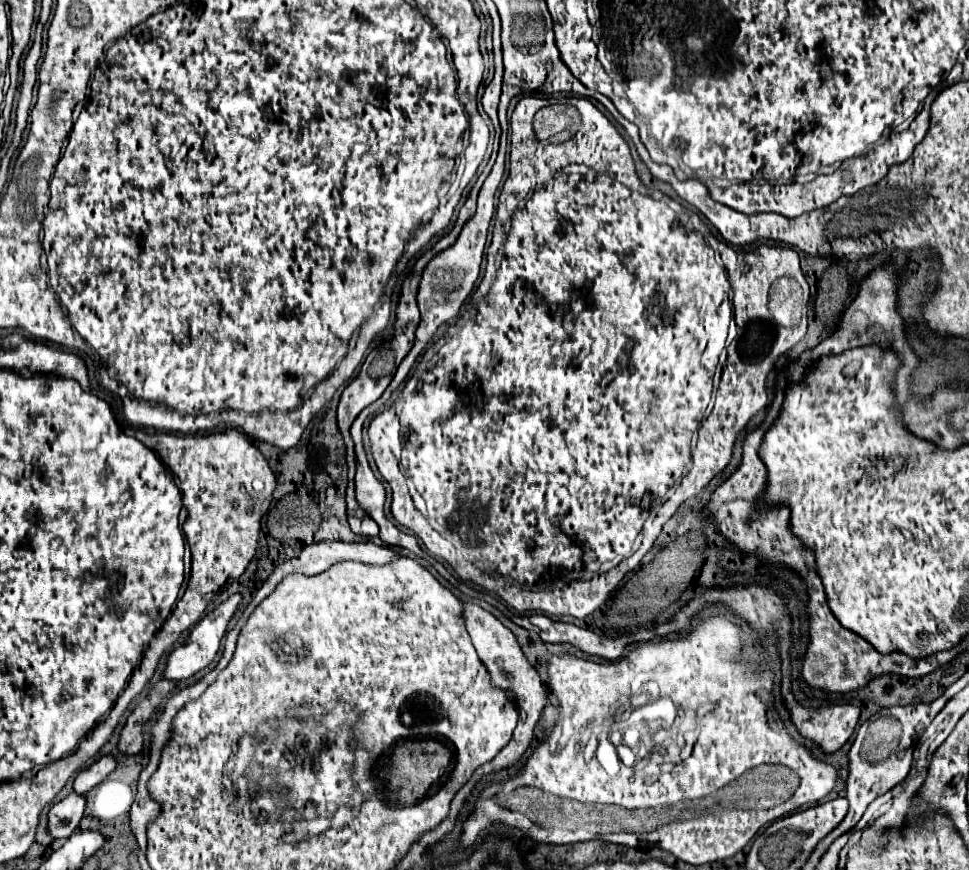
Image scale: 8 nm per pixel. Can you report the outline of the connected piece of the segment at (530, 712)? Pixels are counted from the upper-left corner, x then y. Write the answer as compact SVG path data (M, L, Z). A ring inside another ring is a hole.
M463 604L465 606L465 624L467 624L467 632L477 648L477 654L481 656L483 664L489 668L491 676L493 676L493 684L501 686L509 696L511 700L517 704L517 710L519 710L519 722L517 724L517 730L515 730L515 740L511 740L499 754L497 758L493 758L489 764L483 764L481 766L481 778L487 776L487 774L493 774L493 772L501 772L513 764L517 764L521 760L521 756L525 754L525 750L529 748L531 744L531 738L533 738L533 730L541 718L541 712L547 704L547 688L543 686L541 678L539 678L539 672L535 670L535 666L525 658L517 638L513 636L513 632L509 628L505 628L493 614L489 614L487 610L483 610L481 606L477 604Z

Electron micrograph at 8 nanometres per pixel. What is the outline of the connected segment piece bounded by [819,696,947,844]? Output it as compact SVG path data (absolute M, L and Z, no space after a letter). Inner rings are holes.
M947 696L943 698L943 702L935 702L935 706L885 708L885 710L879 710L877 714L873 714L867 722L861 724L861 728L855 736L855 742L853 742L853 746L847 754L849 756L849 776L847 776L849 812L835 830L831 830L825 838L819 840L821 844L831 844L835 838L849 832L859 822L859 818L863 816L867 806L877 796L885 794L895 784L905 780L905 776L909 774L909 768L911 768L911 752L913 752L915 738L919 738L923 734L925 726L931 724L931 718L935 718L941 712L945 700L947 700ZM883 752L887 752L889 756L883 758Z

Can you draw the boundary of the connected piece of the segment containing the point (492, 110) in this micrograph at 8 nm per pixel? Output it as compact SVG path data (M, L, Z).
M495 36L495 42L493 42L493 56L495 56L495 76L493 80L489 82L489 86L485 88L483 92L483 98L481 98L481 104L483 104L483 110L489 114L489 118L493 122L497 122L497 104L499 104L499 96L501 96L501 80L503 80L503 62L501 62L501 44Z

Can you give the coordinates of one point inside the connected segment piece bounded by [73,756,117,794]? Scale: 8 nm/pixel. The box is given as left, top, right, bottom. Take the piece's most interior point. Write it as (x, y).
(100, 769)

